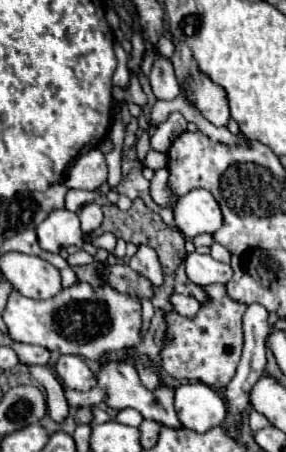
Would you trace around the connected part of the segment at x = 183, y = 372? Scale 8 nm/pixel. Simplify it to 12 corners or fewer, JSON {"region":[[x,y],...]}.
{"region":[[224,285],[192,321],[166,315],[162,365],[218,389],[236,373],[246,305]]}

